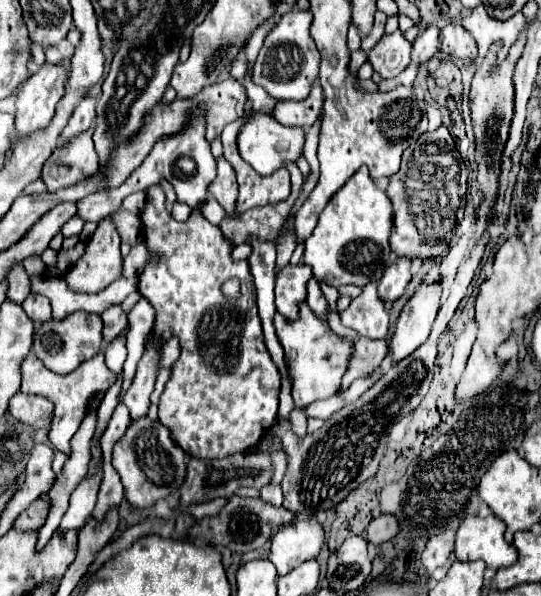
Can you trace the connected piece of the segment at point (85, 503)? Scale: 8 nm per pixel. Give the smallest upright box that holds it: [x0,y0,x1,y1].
[59,469,103,533]

